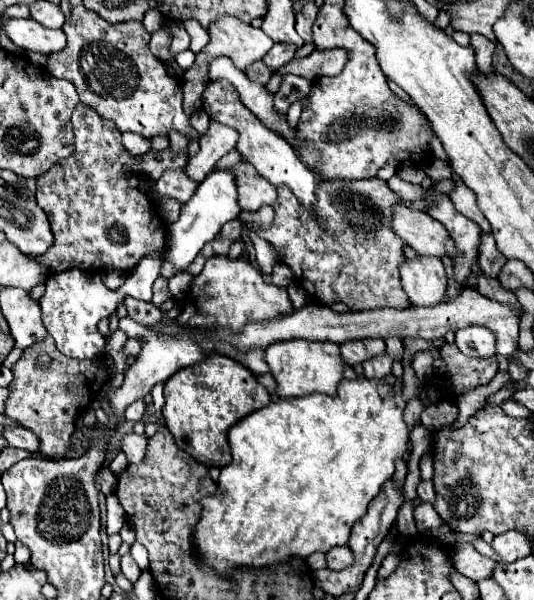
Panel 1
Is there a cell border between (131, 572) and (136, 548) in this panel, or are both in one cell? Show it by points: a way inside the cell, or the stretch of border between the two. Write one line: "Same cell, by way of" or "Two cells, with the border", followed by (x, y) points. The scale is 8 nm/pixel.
Two cells, with the border (130, 552), (131, 556), (135, 560), (135, 563), (137, 563), (139, 569), (141, 569), (141, 571), (143, 572)

